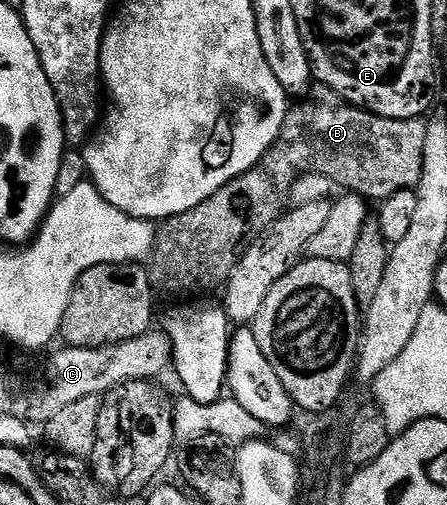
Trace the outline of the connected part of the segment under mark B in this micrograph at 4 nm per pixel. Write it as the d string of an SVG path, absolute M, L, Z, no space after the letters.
M319 83L313 84L307 96L297 101L300 102L297 105L295 102L289 108L278 139L257 165L214 191L214 195L198 203L198 207L190 207L190 211L182 211L182 215L168 218L157 228L152 256L146 261L148 278L152 280L153 290L157 294L169 293L176 297L172 299L180 299L185 296L183 293L208 295L211 289L219 290L240 262L240 256L285 212L294 183L302 175L326 175L326 179L330 179L333 186L340 188L341 185L344 188L341 190L372 203L384 201L394 195L394 191L415 189L420 182L422 159L426 151L427 120L418 117L386 119L382 115L374 115L350 104L330 87Z

